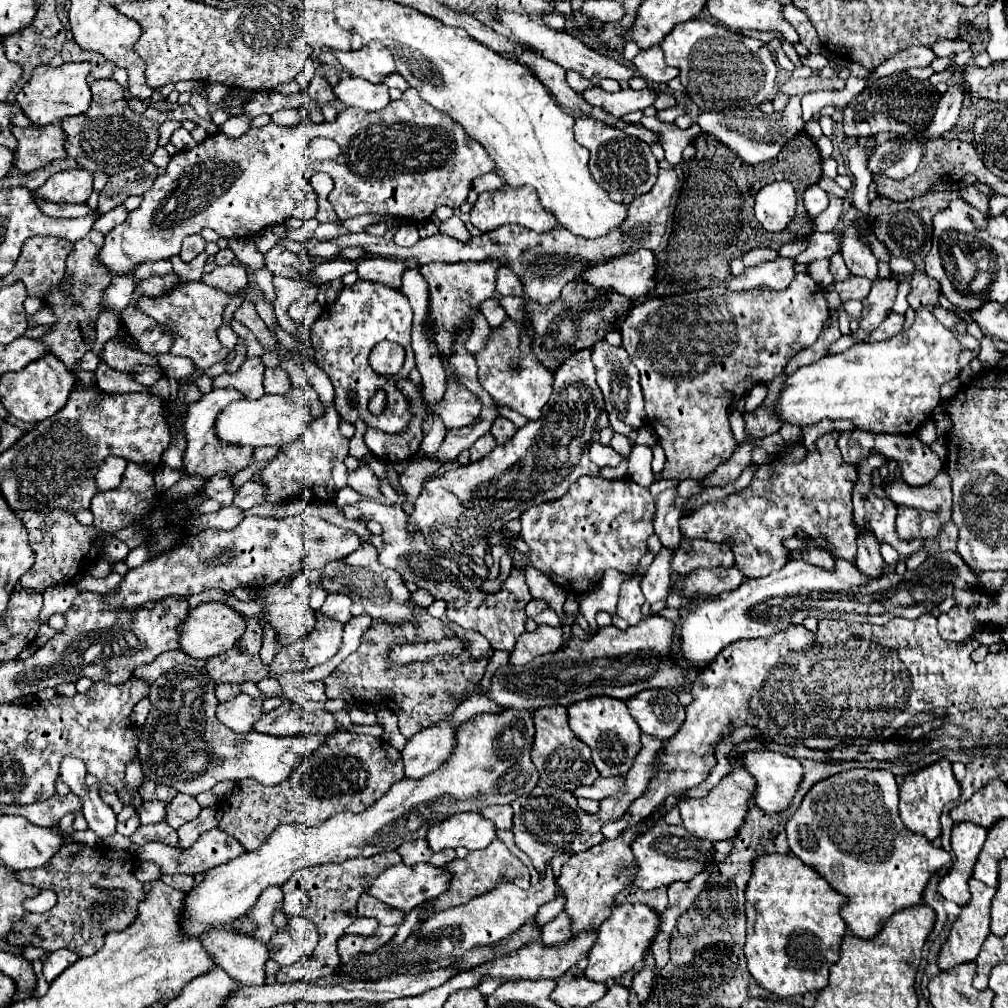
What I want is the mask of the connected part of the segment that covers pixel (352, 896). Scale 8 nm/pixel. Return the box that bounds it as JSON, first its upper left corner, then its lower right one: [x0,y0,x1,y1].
[276,852,402,982]

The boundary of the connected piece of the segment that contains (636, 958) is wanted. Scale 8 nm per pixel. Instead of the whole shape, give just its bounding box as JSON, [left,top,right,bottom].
[586,904,660,982]

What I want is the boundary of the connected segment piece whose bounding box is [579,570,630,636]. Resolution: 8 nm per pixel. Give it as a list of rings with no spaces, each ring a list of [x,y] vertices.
[[[606,570],[604,572],[604,578],[598,586],[594,586],[592,590],[588,590],[586,594],[582,594],[579,597],[579,610],[580,614],[586,618],[588,622],[588,632],[594,636],[598,632],[598,624],[596,624],[596,612],[604,610],[608,614],[614,614],[616,610],[616,602],[618,602],[618,590],[620,590],[620,584],[624,580],[628,580],[630,576],[624,576],[624,574],[616,574],[616,570]]]

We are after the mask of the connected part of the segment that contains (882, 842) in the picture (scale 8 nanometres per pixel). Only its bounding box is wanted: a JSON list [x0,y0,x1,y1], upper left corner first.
[786,768,952,940]

